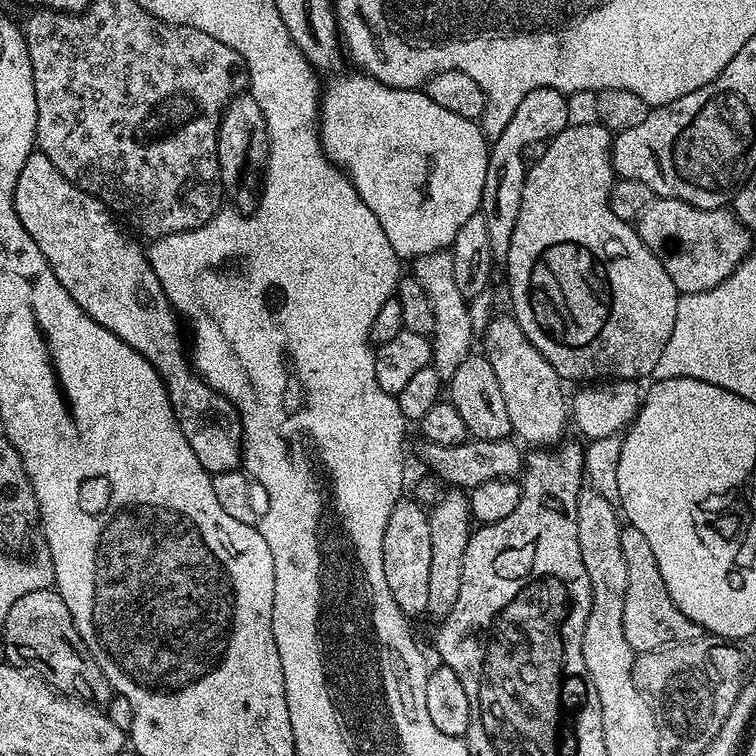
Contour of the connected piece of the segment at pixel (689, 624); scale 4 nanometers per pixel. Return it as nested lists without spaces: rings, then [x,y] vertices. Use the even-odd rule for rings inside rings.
[[[624,526],[620,529],[622,558],[626,564],[626,596],[622,606],[622,630],[633,653],[653,652],[672,644],[686,644],[701,639],[702,630],[678,610],[670,598],[658,562],[654,562],[654,550],[640,528]]]

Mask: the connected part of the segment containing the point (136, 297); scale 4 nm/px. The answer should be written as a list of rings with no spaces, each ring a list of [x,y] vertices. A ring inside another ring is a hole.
[[[39,150],[28,155],[18,174],[12,205],[66,294],[94,322],[106,326],[156,367],[194,458],[209,474],[237,471],[242,464],[242,428],[235,424],[234,405],[196,375],[186,355],[185,337],[180,337],[178,313],[148,265],[145,249],[127,240],[117,217],[89,192],[75,188]]]

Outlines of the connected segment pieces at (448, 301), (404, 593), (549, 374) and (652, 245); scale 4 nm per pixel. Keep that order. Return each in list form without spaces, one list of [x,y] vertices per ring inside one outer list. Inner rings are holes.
[[[451,251],[431,252],[418,256],[411,261],[411,275],[422,286],[426,298],[432,307],[434,323],[432,326],[432,362],[441,381],[447,382],[454,370],[462,366],[464,359],[473,351],[472,348],[472,316],[468,313],[469,301],[458,294],[458,286],[454,283],[454,268]]]
[[[397,499],[382,538],[382,562],[386,586],[405,617],[413,618],[419,612],[428,612],[430,598],[430,522],[428,512],[420,509],[415,499]]]
[[[508,314],[489,322],[482,352],[488,357],[490,366],[494,366],[498,386],[502,386],[502,398],[506,398],[506,414],[510,414],[513,433],[532,444],[528,446],[555,445],[561,439],[564,420],[566,424],[566,396],[564,400],[564,392],[560,389],[562,378],[554,366],[538,354],[530,338],[522,334],[516,319]]]
[[[653,199],[640,216],[638,231],[642,242],[662,262],[677,293],[705,292],[717,288],[745,256],[753,251],[753,233],[724,208],[696,208],[681,200]]]

